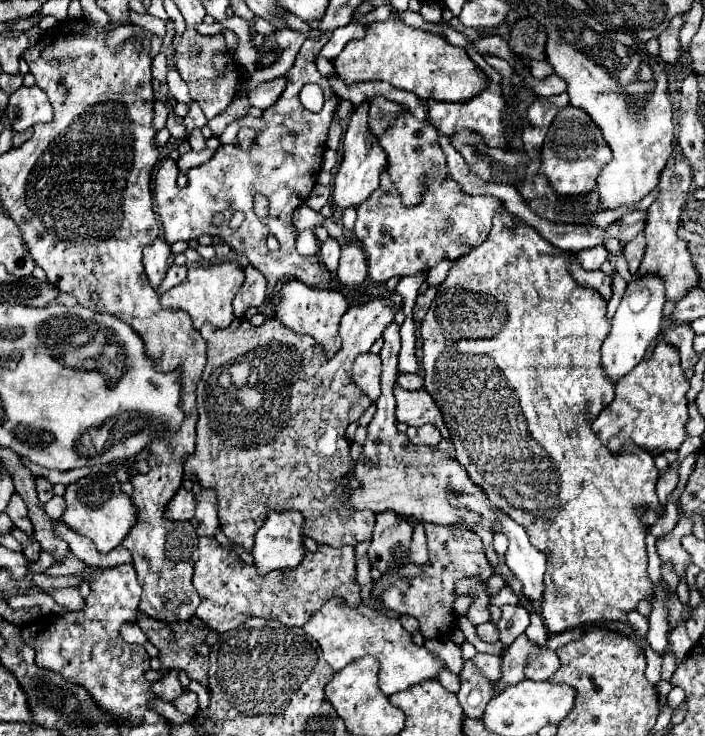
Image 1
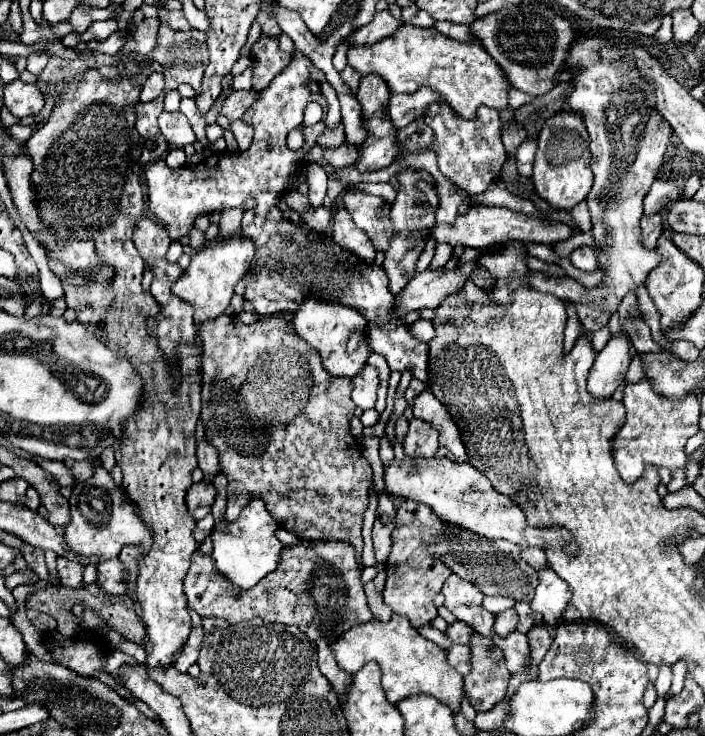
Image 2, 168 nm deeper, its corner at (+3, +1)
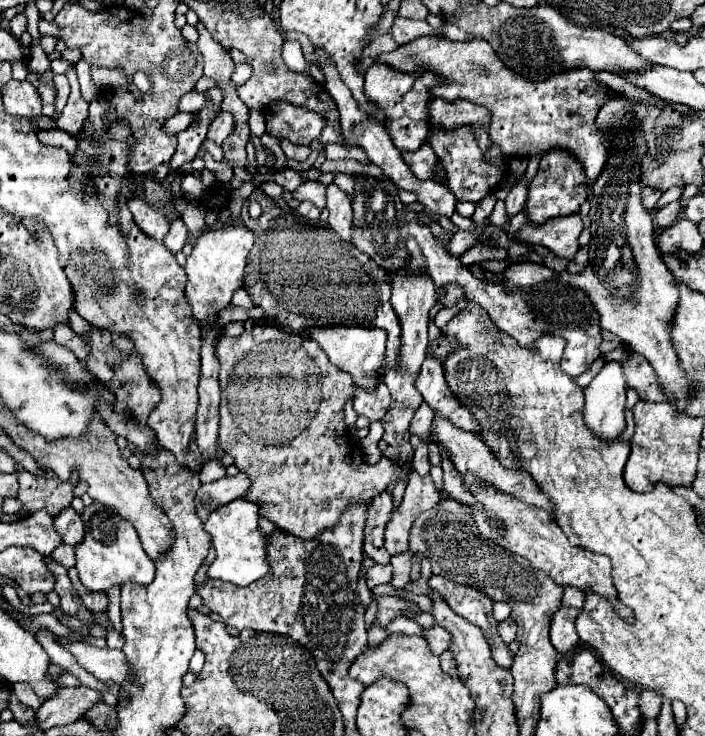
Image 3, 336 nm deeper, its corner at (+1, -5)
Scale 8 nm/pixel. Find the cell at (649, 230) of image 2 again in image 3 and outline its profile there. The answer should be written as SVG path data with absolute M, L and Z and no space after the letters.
M673 201L673 203L669 203L669 205L661 207L661 209L657 209L657 213L655 213L655 221L657 221L659 229L671 227L671 225L677 221L679 213L681 213L681 203L679 203L679 201Z

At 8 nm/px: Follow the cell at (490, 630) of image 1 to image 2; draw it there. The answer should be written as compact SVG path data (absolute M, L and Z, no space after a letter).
M455 621L453 625L449 625L447 635L453 639L453 643L461 643L461 645L469 645L471 637L475 635L475 629L471 625L465 625L461 621Z

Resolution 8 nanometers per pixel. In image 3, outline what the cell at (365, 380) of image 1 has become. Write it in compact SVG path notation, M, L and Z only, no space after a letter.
M379 379L379 385L373 391L357 389L355 397L353 397L353 405L355 405L357 415L365 415L369 421L379 421L387 413L389 405L391 405L389 389Z

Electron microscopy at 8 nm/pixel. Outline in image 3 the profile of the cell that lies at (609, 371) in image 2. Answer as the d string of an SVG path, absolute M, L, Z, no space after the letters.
M617 361L605 363L585 389L583 415L601 441L615 441L625 431L625 375Z

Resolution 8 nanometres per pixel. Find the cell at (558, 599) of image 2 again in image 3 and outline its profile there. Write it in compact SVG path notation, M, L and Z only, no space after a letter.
M561 607L561 611L557 611L557 615L553 615L551 643L561 655L571 653L581 647L581 639L575 631L575 621L577 621L579 613L581 613L581 609Z

